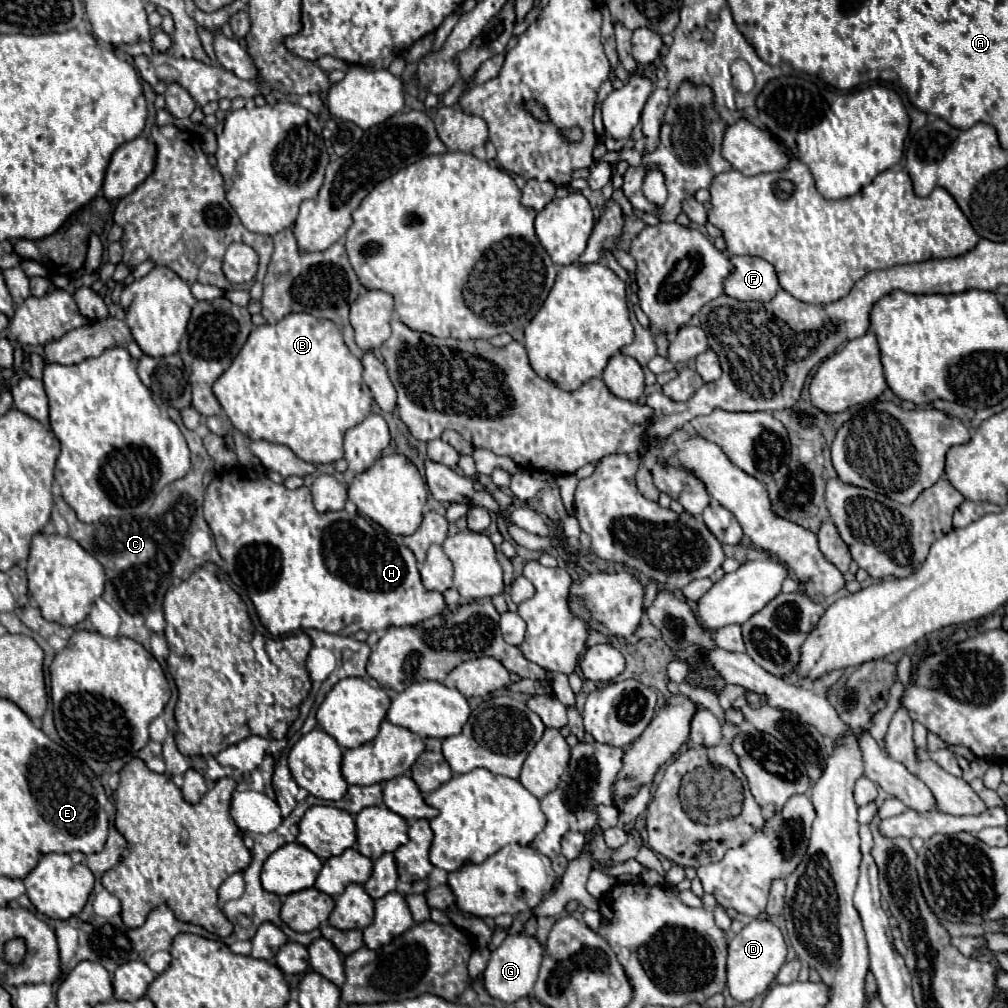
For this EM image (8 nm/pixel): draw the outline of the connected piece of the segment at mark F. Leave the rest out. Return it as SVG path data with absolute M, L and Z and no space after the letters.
M729 255L733 271L723 281L725 295L739 301L767 301L779 291L779 281L771 263L751 255Z

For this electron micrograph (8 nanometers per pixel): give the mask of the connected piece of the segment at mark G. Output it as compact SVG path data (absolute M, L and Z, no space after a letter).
M523 933L509 935L493 953L487 963L487 969L483 971L483 987L487 993L503 1003L515 1003L521 997L527 997L537 981L539 965L541 965L543 949L535 937L527 937Z

